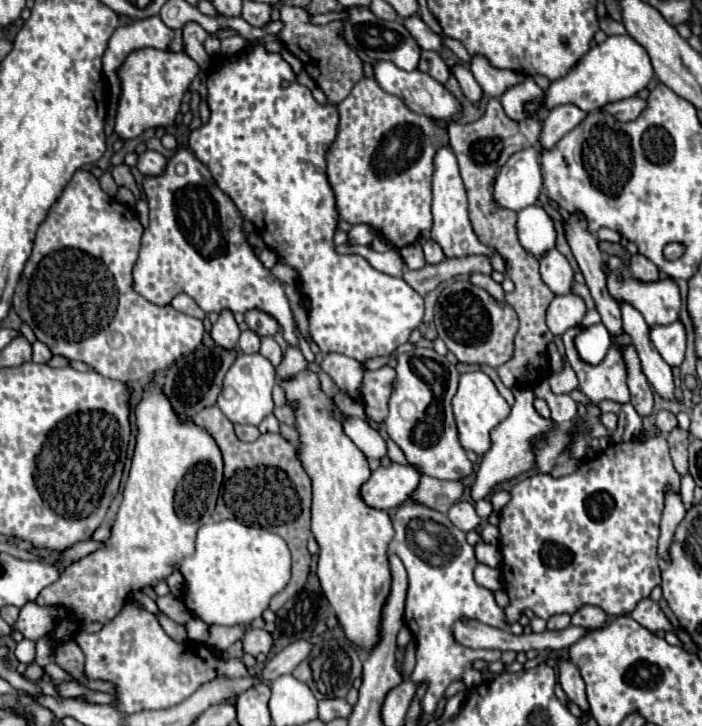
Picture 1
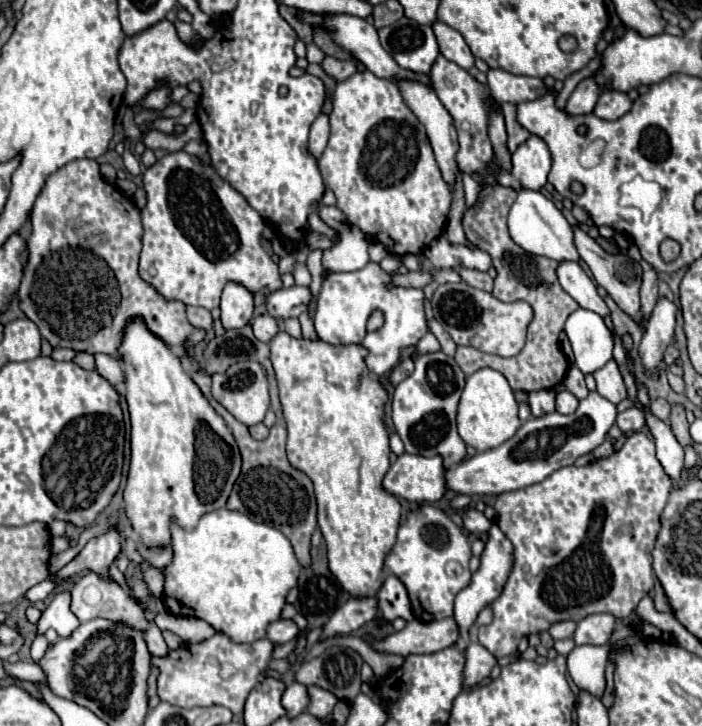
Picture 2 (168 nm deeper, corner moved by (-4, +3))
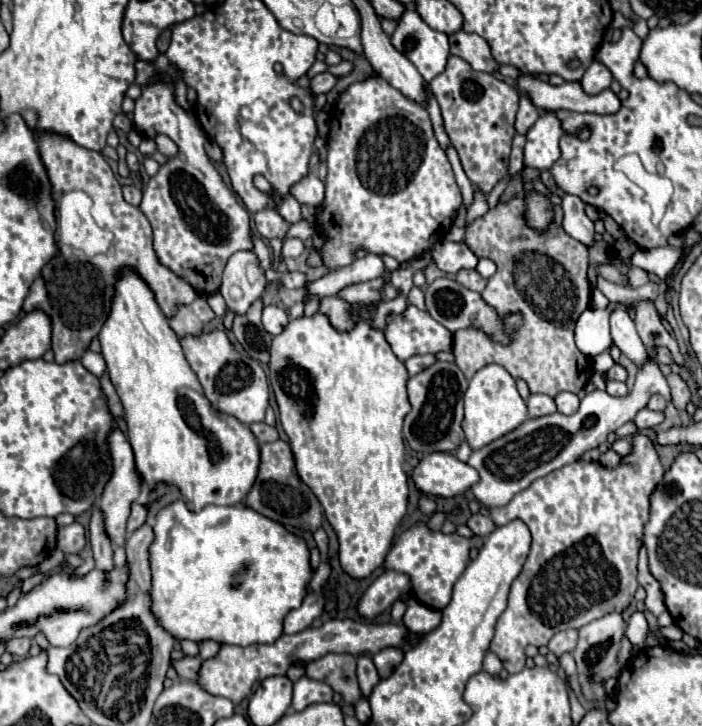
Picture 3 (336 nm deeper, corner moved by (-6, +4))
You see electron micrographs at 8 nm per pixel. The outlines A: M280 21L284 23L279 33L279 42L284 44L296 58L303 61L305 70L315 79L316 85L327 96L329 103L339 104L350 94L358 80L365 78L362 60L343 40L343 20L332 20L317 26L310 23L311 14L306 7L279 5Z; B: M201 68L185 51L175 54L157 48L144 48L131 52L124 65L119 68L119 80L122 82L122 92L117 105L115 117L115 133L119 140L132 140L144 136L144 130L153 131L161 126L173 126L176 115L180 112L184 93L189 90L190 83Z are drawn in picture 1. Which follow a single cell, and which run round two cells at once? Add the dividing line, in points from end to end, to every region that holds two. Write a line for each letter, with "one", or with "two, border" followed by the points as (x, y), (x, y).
A: one
B: one

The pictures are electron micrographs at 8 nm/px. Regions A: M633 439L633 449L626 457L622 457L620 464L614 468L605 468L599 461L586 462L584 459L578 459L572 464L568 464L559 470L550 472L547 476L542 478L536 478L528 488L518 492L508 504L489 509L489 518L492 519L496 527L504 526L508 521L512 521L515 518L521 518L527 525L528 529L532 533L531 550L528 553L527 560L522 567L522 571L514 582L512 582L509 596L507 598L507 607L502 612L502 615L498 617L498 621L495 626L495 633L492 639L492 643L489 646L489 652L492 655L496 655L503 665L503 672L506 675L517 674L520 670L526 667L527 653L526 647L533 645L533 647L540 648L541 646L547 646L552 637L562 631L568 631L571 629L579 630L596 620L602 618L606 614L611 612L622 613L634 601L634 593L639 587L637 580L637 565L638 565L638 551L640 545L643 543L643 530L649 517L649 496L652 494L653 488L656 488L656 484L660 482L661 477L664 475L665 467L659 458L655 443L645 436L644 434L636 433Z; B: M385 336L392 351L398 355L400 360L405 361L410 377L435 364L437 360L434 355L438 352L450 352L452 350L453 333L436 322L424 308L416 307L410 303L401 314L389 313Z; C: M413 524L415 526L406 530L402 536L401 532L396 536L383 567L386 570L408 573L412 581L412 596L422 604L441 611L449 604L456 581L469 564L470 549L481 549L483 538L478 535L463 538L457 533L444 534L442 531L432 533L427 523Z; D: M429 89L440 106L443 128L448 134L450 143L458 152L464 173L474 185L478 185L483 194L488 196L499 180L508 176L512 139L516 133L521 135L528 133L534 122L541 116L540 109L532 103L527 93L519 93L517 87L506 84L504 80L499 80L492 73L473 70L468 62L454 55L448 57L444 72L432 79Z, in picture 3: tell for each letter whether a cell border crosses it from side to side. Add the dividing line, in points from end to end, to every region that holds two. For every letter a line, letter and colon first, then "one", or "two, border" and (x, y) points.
A: one
B: two, border (433, 355), (431, 353), (415, 354), (404, 360)
C: one
D: two, border (519, 93), (518, 109), (514, 120), (516, 132)

